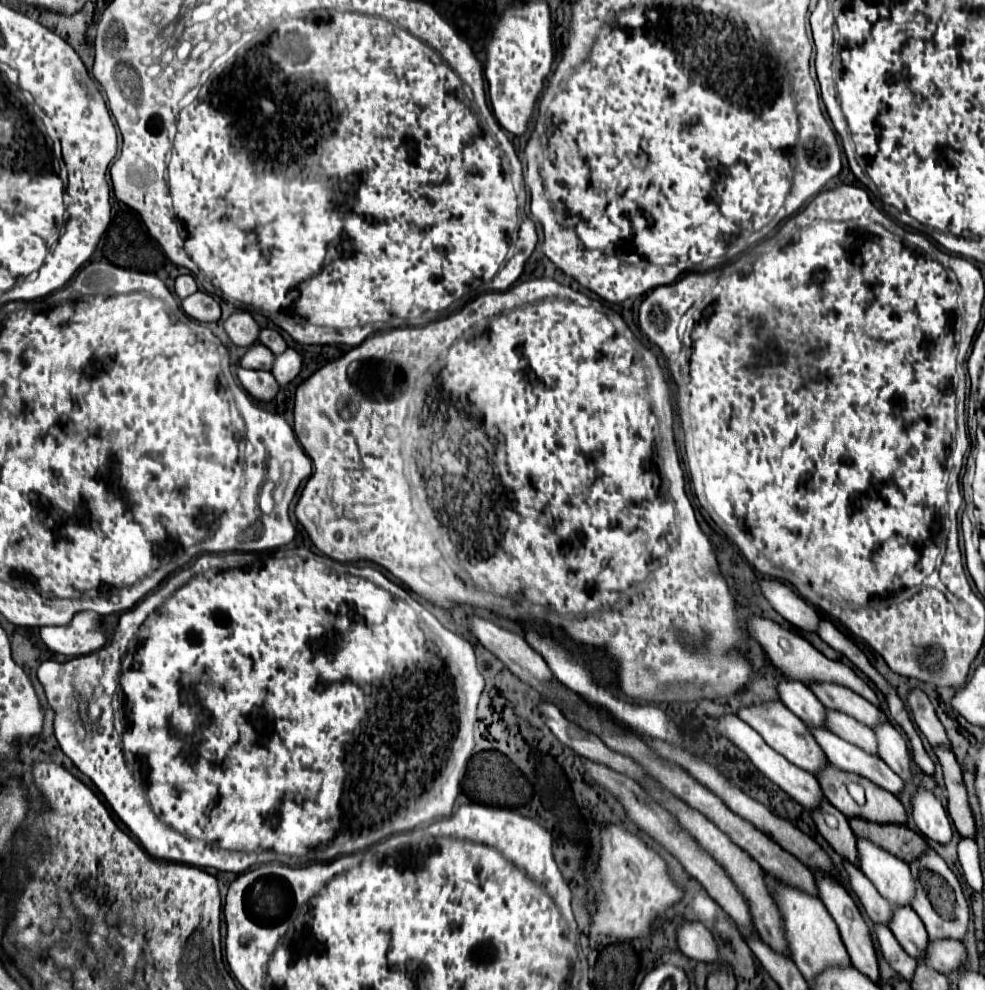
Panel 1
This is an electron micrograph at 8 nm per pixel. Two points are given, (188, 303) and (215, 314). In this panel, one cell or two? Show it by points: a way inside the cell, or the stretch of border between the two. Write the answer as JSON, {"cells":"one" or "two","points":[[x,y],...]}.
{"cells":"one","points":[[202,313]]}

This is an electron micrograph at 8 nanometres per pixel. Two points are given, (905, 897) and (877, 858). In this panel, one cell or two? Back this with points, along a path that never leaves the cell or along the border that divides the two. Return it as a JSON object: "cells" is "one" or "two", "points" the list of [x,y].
{"cells":"one","points":[[898,876]]}

